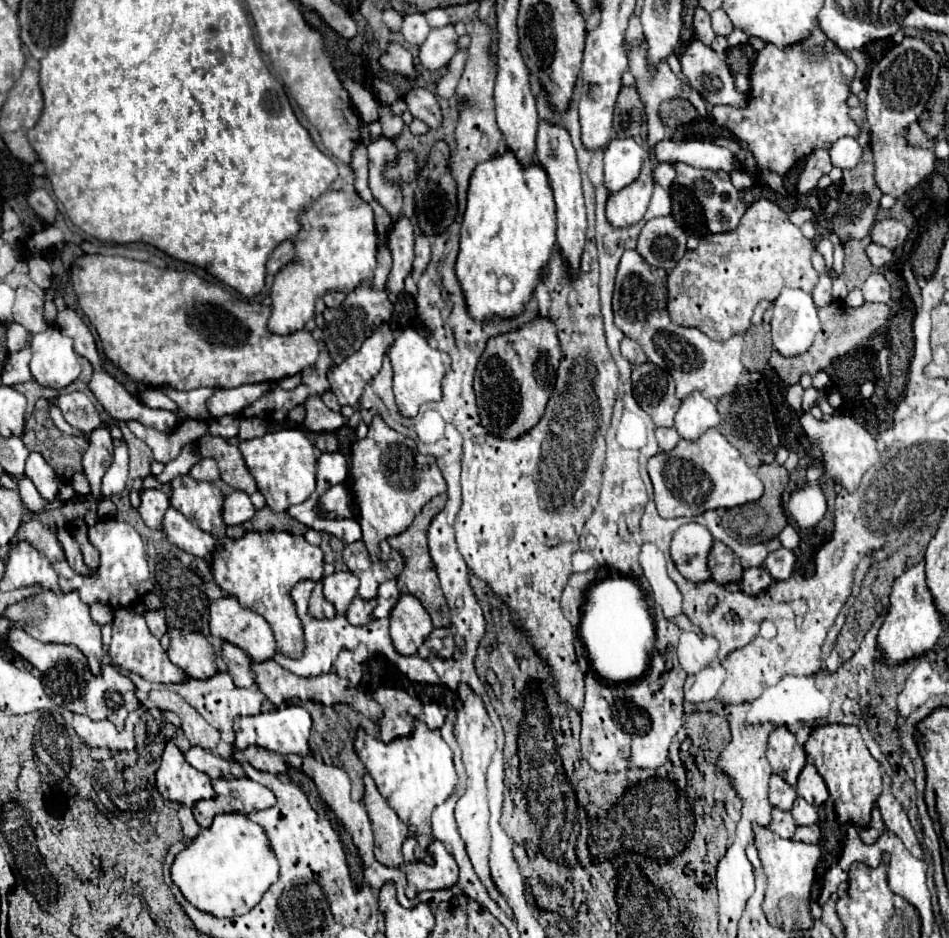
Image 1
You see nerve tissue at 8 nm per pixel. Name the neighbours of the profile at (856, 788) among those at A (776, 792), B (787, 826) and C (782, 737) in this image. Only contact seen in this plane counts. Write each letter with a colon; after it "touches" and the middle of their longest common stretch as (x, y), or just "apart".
A: apart
B: apart
C: touches (805, 752)

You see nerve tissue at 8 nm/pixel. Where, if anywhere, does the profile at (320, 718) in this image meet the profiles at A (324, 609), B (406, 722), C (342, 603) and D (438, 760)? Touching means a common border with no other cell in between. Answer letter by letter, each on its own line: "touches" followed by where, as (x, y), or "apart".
A: apart
B: touches (379, 730)
C: apart
D: touches (354, 746)

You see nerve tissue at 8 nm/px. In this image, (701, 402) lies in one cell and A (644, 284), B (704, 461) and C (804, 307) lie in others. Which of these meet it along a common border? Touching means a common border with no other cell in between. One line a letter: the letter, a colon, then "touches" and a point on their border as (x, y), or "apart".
A: touches (701, 394)
B: touches (699, 435)
C: apart

